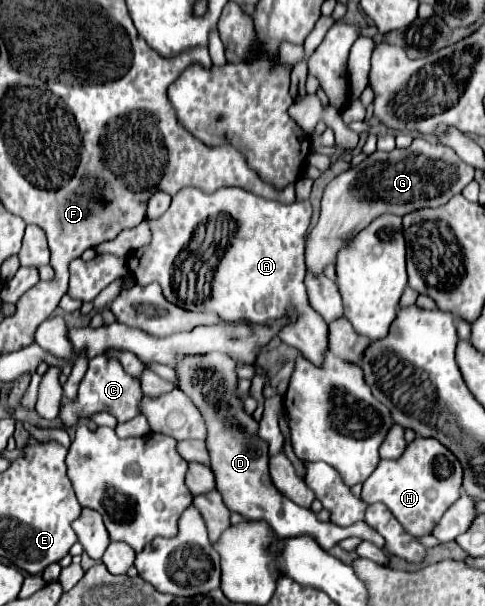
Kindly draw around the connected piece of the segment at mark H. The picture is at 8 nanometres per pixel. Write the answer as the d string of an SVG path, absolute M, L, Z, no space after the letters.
M417 437L407 445L405 453L391 461L381 459L377 469L363 483L361 499L365 503L383 503L395 515L395 519L413 537L431 535L443 513L461 497L463 467L459 459L437 439Z

